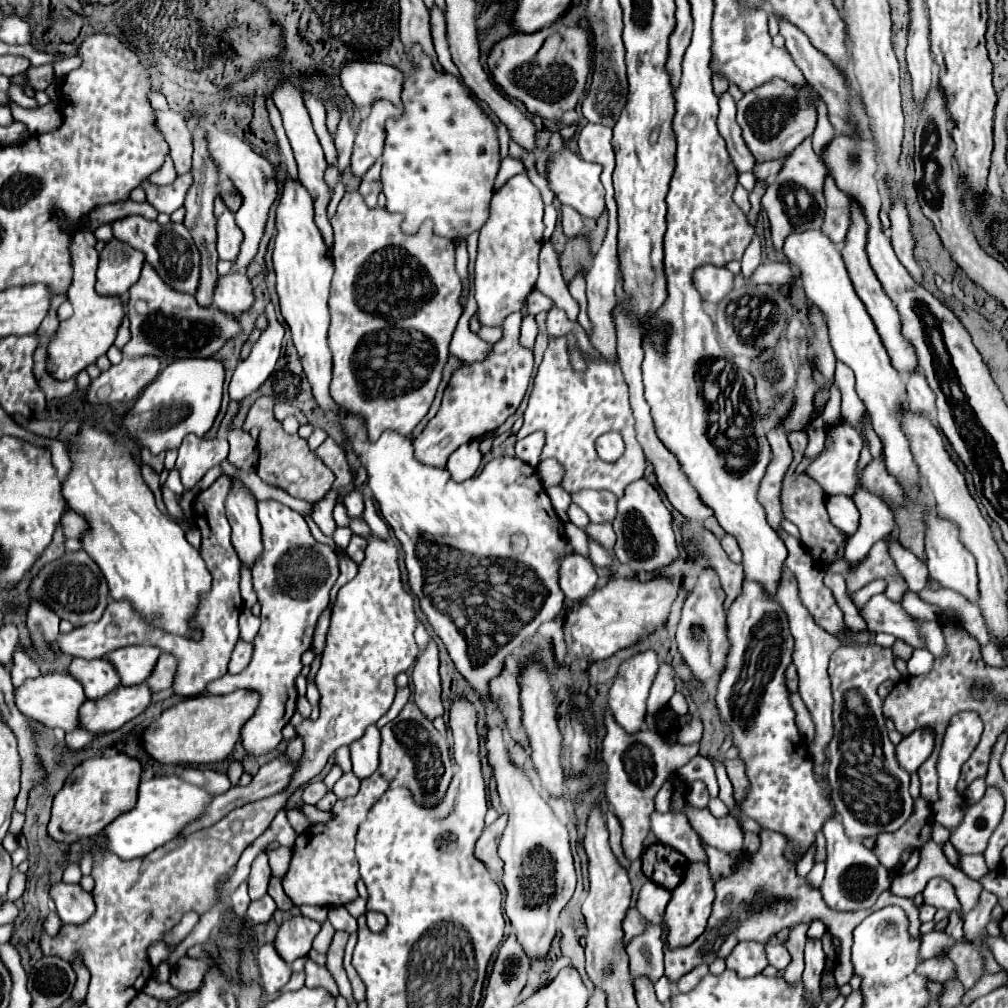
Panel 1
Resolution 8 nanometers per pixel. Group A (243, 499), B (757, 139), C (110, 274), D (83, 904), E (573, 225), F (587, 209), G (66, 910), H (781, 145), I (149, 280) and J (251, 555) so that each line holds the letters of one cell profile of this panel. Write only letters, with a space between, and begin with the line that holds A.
A J
B H
C
D G
E
F
I

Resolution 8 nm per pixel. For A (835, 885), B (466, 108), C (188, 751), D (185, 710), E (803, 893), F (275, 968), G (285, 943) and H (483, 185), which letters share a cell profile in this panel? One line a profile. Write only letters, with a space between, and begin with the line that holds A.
A
B H
C D
E
F
G

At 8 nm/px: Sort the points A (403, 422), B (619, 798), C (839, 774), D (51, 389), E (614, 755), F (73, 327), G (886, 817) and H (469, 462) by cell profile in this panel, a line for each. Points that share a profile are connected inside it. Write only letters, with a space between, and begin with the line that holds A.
A
B E
C G
D
F
H

